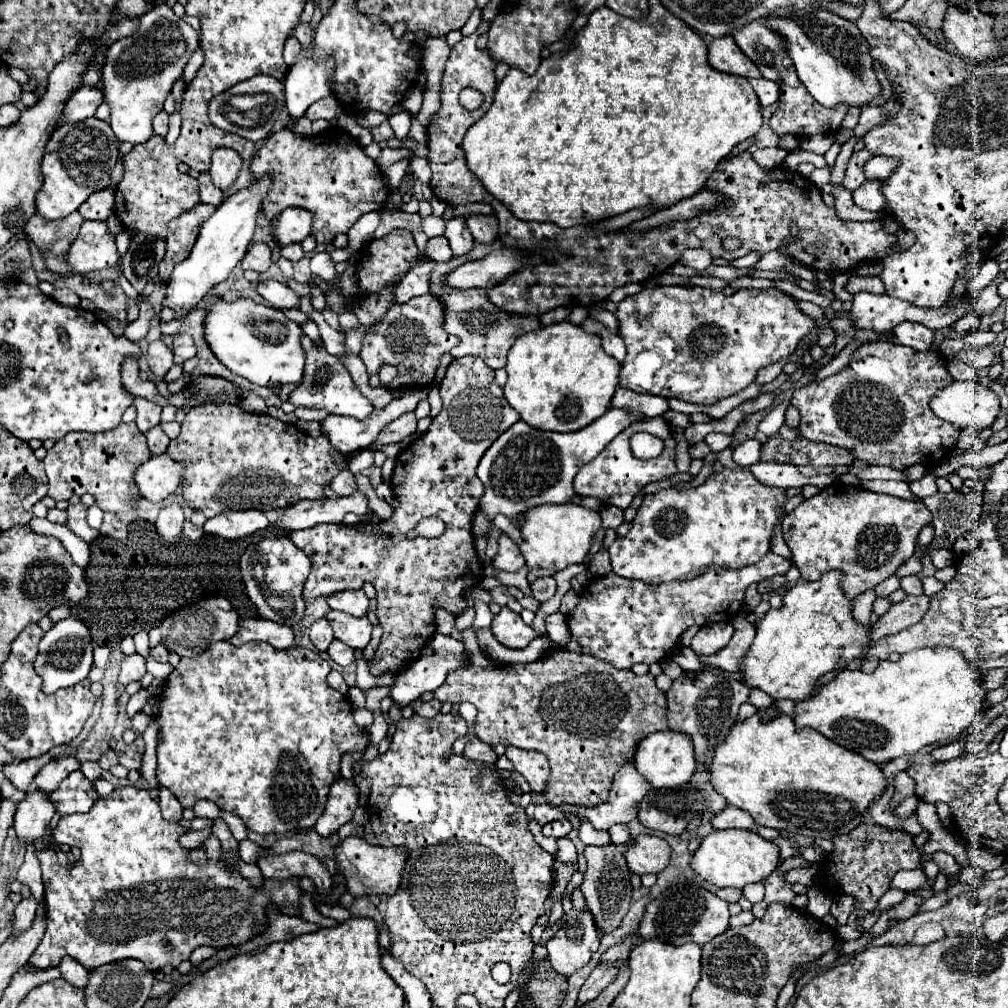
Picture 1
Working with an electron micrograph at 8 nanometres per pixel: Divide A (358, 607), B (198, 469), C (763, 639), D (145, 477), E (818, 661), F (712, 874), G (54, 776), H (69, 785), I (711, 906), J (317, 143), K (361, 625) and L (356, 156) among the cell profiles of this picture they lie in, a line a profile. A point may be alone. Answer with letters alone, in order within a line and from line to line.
A
B
C E
D
F
G
H
I
J L
K

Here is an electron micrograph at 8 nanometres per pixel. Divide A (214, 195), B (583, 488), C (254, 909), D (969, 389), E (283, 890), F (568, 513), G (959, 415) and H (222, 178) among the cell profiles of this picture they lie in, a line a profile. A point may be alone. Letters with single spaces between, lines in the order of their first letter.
A
B
C E
D G
F
H

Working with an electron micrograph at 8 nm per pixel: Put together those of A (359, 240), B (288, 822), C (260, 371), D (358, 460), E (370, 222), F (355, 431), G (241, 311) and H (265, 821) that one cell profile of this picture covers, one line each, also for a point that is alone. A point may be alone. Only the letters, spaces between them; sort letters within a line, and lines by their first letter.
A E
B H
C G
D
F

